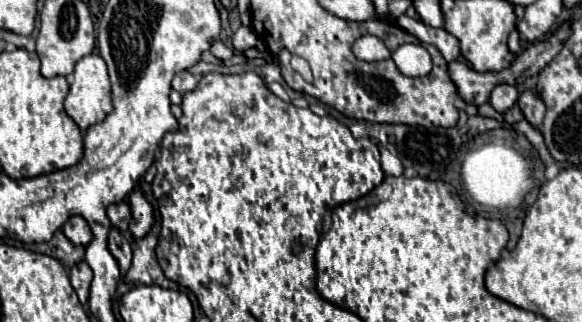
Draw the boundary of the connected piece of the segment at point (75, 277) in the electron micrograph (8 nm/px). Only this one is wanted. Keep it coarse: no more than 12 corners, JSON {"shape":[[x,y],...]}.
{"shape":[[85,262],[71,268],[69,278],[79,300],[89,300],[93,280]]}

